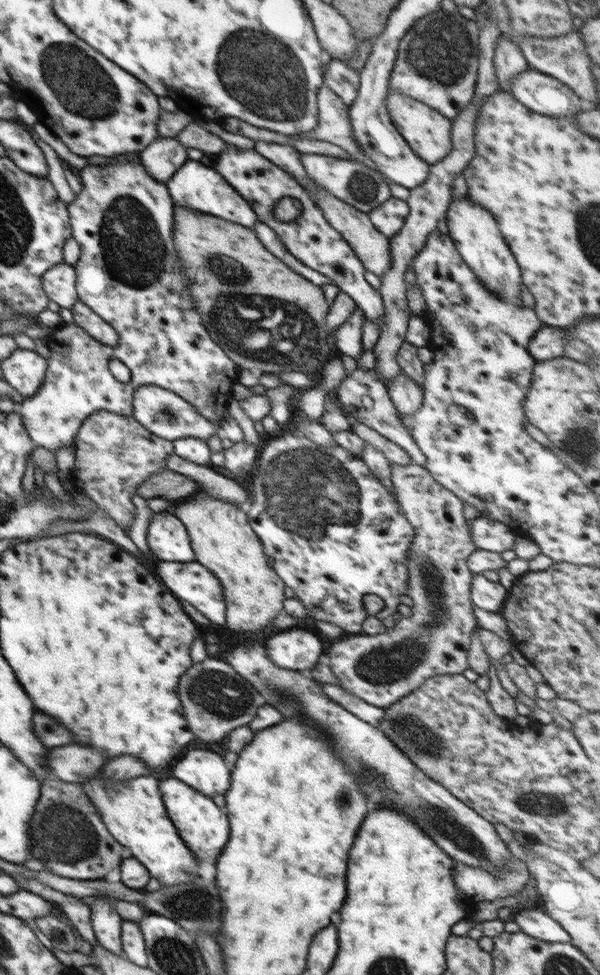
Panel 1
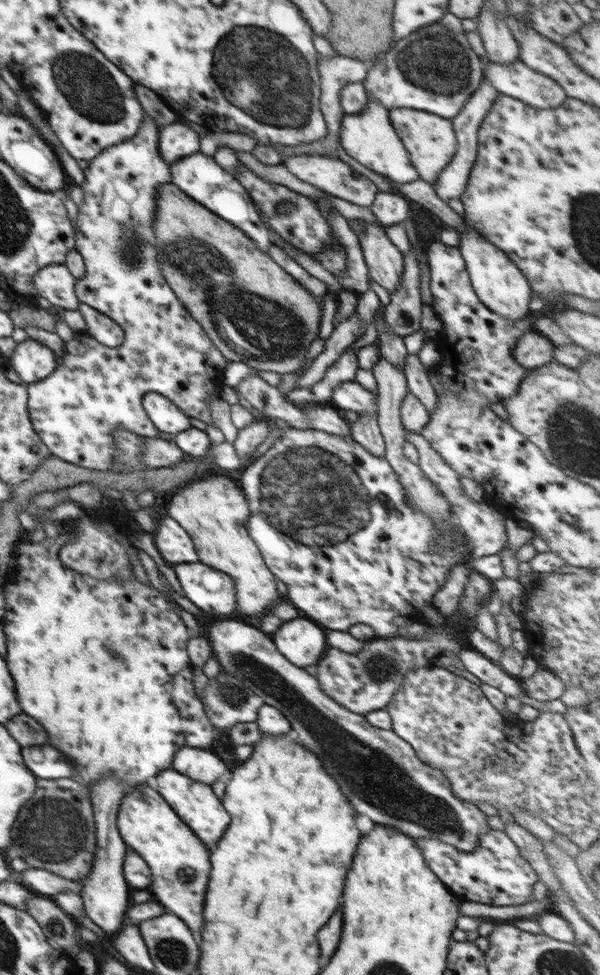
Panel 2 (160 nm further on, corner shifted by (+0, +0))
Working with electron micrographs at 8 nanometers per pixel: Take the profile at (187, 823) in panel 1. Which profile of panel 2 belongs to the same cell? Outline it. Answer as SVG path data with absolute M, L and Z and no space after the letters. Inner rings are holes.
M162 770L156 776L156 790L162 798L176 811L186 826L196 834L196 838L212 849L224 836L230 824L229 812L222 806L221 800L215 795L210 785L198 782L176 772L176 770Z

